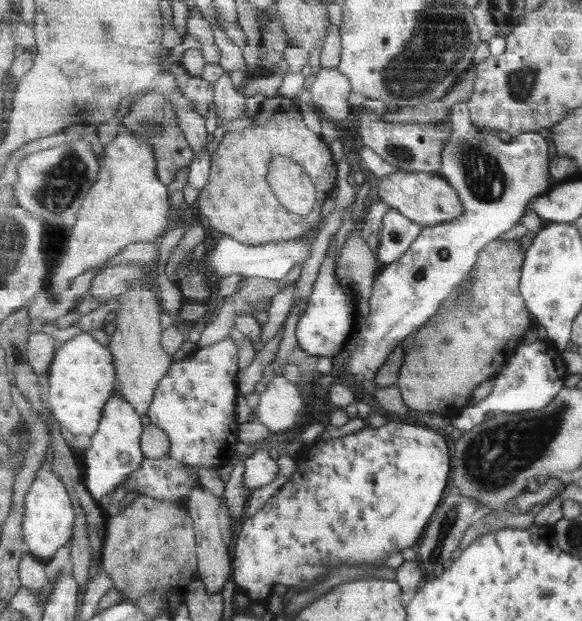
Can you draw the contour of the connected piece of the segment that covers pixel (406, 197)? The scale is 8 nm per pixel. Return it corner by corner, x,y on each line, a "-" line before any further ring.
399,170
395,173
377,179
377,197
385,202
388,208
397,209
408,219
420,223
422,226
436,226
444,222
459,218
464,211
459,192
451,183
440,174
424,172
405,172

